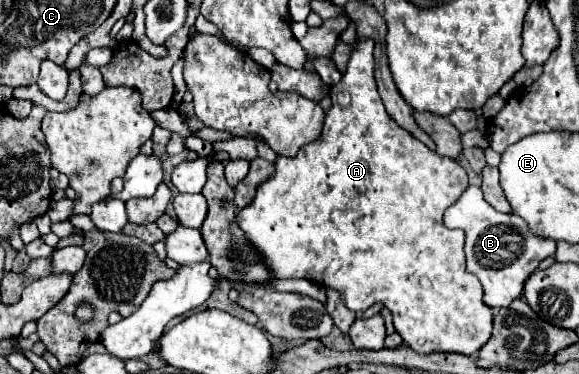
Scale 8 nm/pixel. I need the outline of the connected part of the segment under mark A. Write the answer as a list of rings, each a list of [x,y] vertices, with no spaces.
[[[359,40],[357,42],[357,46],[355,46],[355,50],[349,58],[347,72],[343,74],[343,80],[339,84],[331,86],[330,98],[331,100],[336,98],[341,106],[333,100],[333,108],[327,112],[321,136],[317,140],[301,146],[297,156],[291,156],[291,158],[279,156],[277,162],[275,162],[275,174],[269,180],[265,180],[263,184],[259,184],[253,202],[247,204],[243,210],[239,210],[237,224],[243,228],[245,240],[261,256],[263,264],[269,268],[269,272],[275,278],[307,278],[307,280],[311,280],[319,286],[335,288],[341,294],[345,294],[347,308],[357,312],[357,314],[365,312],[375,302],[383,302],[393,314],[395,330],[403,336],[403,342],[407,346],[411,346],[415,352],[425,352],[425,354],[427,352],[461,352],[461,354],[469,354],[469,356],[477,354],[479,348],[491,338],[493,308],[489,308],[483,302],[483,292],[481,292],[479,280],[465,270],[465,252],[463,252],[465,234],[461,230],[449,230],[443,224],[443,212],[469,186],[467,172],[459,166],[457,160],[447,158],[447,156],[439,156],[437,152],[429,150],[415,136],[409,136],[409,132],[405,132],[405,128],[397,128],[397,122],[391,116],[387,116],[383,100],[381,100],[377,86],[375,86],[375,78],[373,78],[373,40]]]

